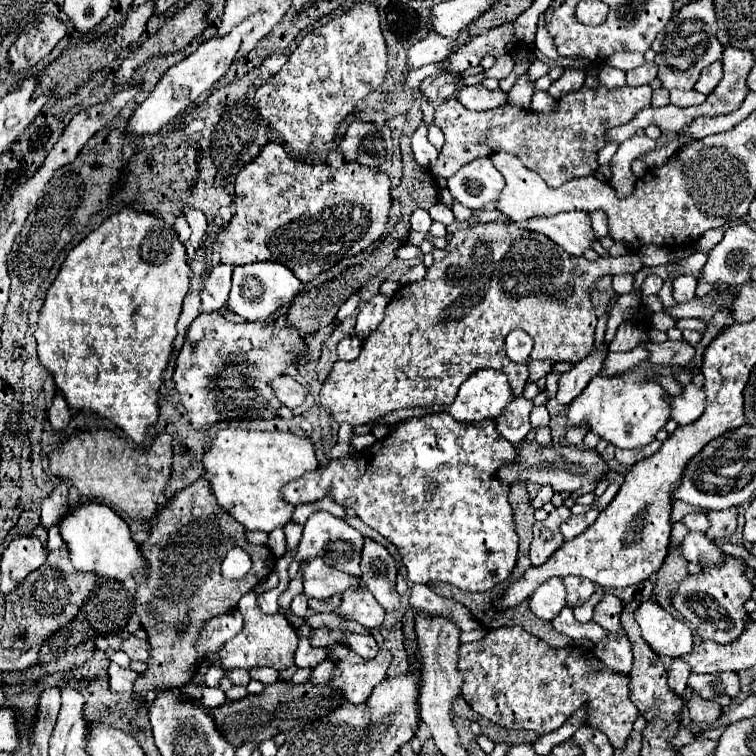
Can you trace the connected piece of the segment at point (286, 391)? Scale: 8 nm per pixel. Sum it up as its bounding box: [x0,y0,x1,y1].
[270,376,304,408]

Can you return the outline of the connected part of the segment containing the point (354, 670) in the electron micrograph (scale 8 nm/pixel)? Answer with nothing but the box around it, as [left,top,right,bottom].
[326,646,392,704]

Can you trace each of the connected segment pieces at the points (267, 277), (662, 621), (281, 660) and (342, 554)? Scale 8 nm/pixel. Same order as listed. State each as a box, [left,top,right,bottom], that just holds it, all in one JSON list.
[[226,262,302,322],[636,602,692,658],[204,592,298,688],[294,512,364,576]]

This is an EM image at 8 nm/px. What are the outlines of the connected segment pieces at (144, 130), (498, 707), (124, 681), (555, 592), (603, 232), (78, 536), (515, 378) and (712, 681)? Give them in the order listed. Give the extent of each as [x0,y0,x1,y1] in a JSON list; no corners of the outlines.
[[126,18,254,134],[458,626,640,750],[108,664,138,694],[530,578,566,620],[589,211,608,239],[58,502,146,580],[320,222,642,424],[688,672,740,708]]

